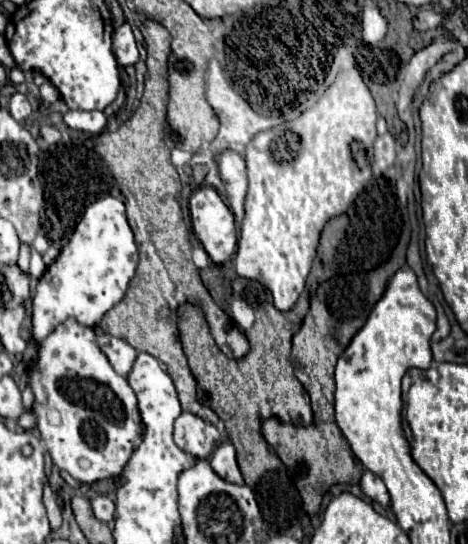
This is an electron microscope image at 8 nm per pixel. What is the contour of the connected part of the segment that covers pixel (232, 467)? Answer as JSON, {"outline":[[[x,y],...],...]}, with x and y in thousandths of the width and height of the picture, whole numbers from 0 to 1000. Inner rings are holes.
{"outline":[[[474,814],[474,818],[466,818],[466,825],[462,825],[457,836],[453,836],[449,855],[453,855],[453,862],[457,862],[474,881],[483,881],[487,888],[521,892],[517,869],[513,869],[509,851],[504,851],[504,825],[500,825],[496,814]]]}

